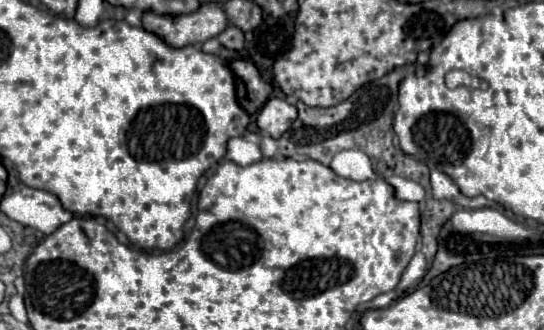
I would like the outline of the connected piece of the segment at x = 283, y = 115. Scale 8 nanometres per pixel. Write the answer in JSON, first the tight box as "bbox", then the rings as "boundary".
{"bbox":[257,97,297,139],"boundary":[[[273,97],[259,111],[257,125],[259,125],[259,129],[263,133],[267,133],[267,135],[277,139],[293,125],[295,119],[297,119],[297,107],[287,103],[281,97]]]}

